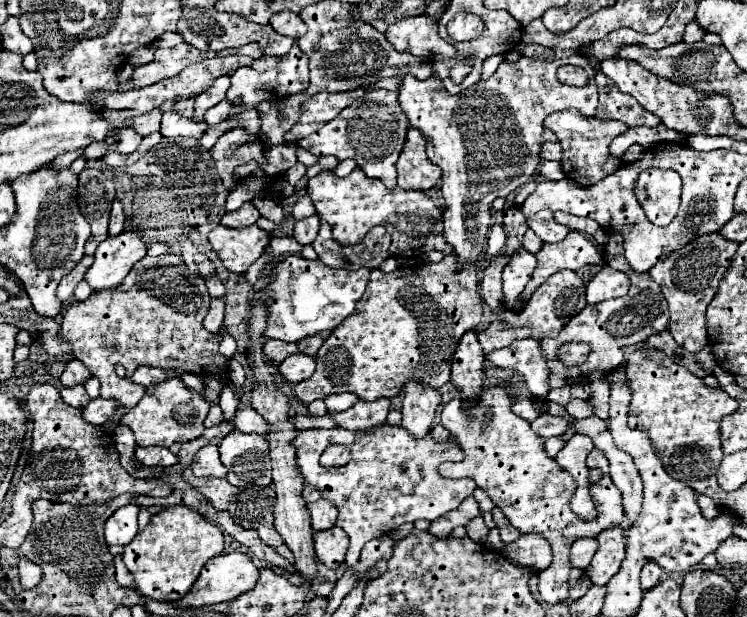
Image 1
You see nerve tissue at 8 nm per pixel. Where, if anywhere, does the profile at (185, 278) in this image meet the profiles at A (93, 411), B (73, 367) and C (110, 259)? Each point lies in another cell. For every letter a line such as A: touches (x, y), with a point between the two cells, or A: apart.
A: touches (115, 410)
B: touches (83, 365)
C: touches (116, 285)

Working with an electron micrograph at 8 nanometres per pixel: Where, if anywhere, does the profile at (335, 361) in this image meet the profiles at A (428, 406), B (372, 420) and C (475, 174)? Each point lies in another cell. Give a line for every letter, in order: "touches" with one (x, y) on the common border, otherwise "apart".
A: touches (419, 384)
B: touches (375, 399)
C: touches (463, 268)

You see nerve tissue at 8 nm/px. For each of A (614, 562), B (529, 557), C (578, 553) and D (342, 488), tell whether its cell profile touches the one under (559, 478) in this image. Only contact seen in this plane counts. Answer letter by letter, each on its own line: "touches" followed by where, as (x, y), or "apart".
A: touches (607, 529)
B: touches (548, 544)
C: touches (573, 543)
D: touches (456, 461)

